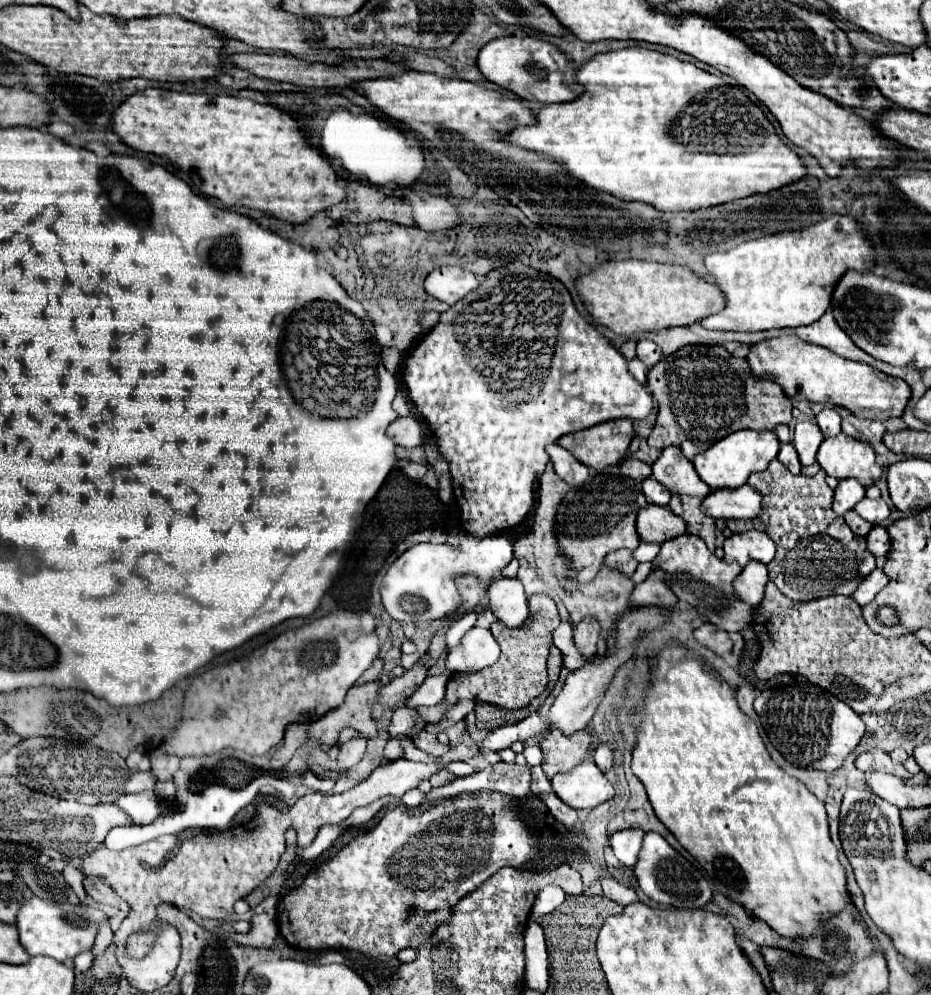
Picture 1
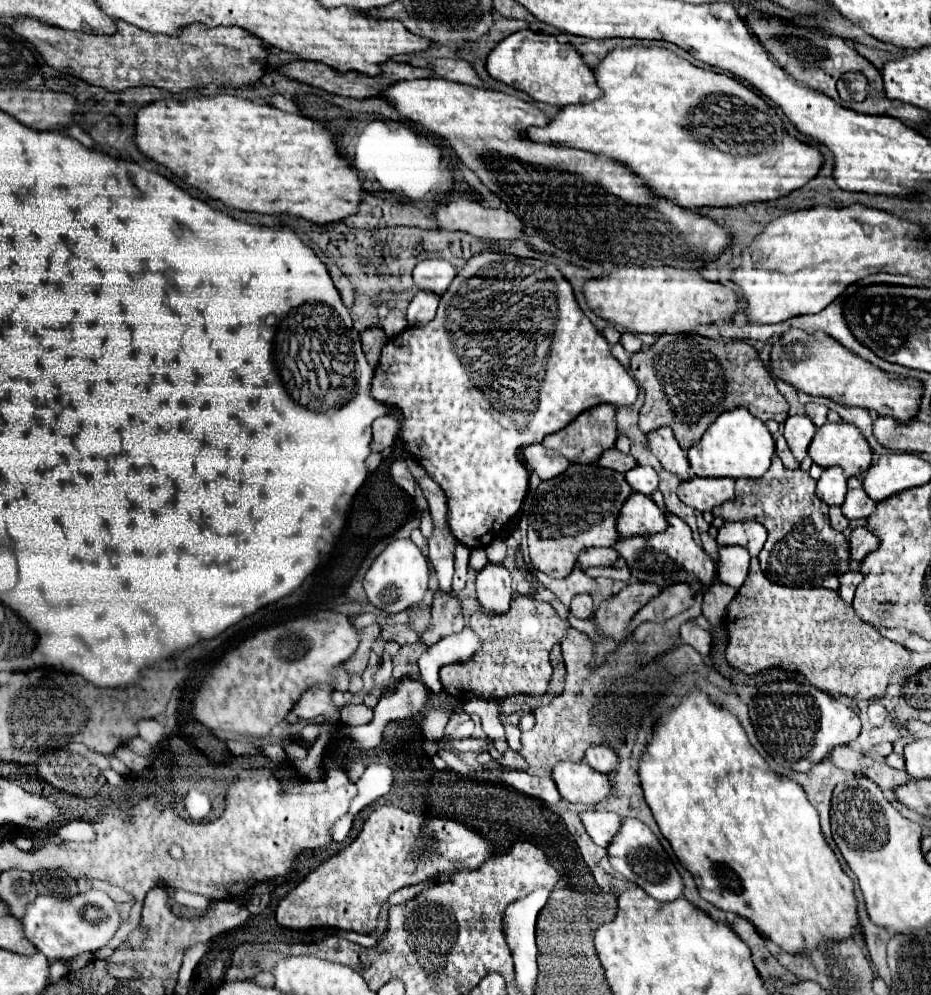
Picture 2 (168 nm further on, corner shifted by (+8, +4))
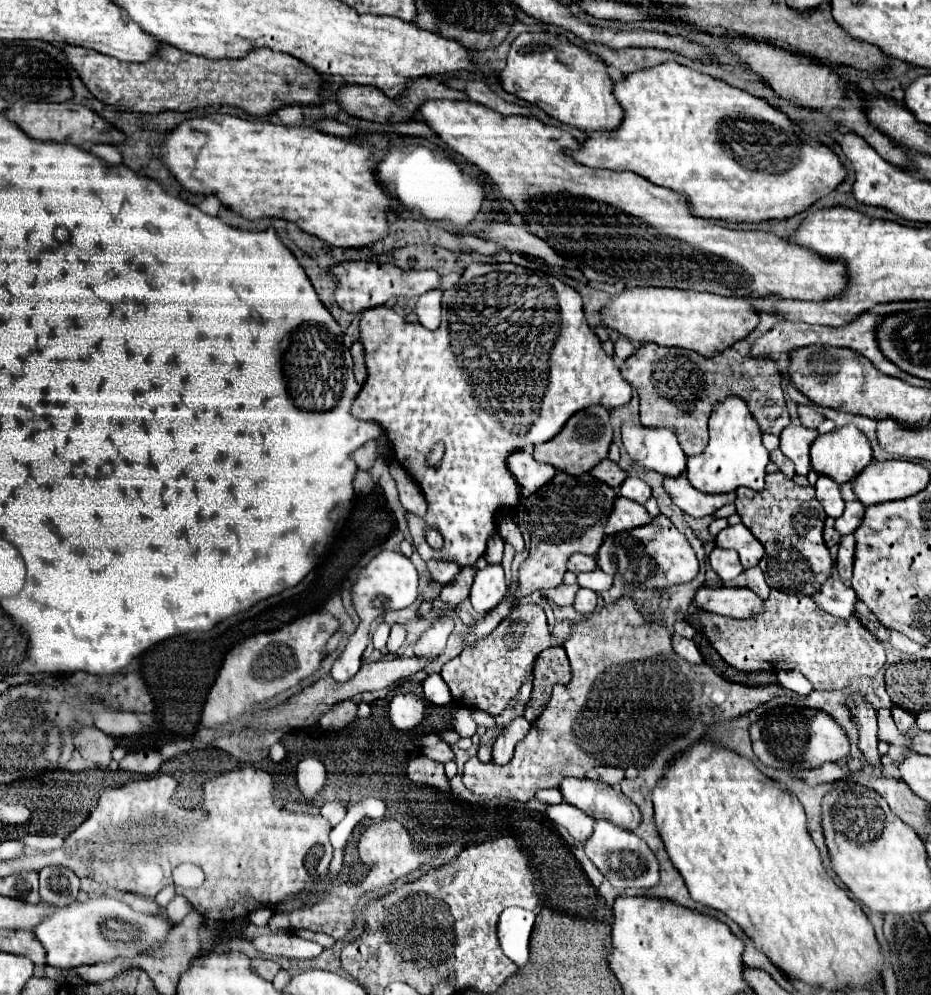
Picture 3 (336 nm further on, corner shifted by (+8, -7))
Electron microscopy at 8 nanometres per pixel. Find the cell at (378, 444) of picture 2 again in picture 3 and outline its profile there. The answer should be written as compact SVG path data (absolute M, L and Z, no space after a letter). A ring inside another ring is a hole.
M367 441L363 447L359 447L357 451L351 453L351 459L357 463L359 471L367 471L371 469L371 465L377 461L377 443L375 441Z

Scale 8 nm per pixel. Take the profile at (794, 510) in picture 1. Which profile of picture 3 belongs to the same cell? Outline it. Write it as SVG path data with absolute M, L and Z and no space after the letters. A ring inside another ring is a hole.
M775 463L767 465L767 483L763 491L751 491L747 487L737 489L737 513L741 515L743 525L763 543L765 555L759 563L765 581L771 589L783 591L783 593L803 593L803 595L813 595L819 591L819 587L827 581L829 571L833 567L833 561L829 557L829 549L823 543L823 523L827 519L821 503L815 499L815 489L813 487L799 487L793 479L787 479Z

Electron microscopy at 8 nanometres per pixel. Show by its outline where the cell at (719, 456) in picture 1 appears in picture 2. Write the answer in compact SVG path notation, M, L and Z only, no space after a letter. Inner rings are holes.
M735 408L731 412L723 412L703 434L699 444L689 450L689 464L695 476L707 478L759 478L767 472L775 442L767 430L767 426L749 414L745 408Z

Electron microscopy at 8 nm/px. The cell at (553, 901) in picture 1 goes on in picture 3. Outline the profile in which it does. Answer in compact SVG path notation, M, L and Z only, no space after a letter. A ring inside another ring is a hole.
M507 907L499 917L499 943L503 953L519 967L529 961L529 935L535 923L535 913L521 907Z

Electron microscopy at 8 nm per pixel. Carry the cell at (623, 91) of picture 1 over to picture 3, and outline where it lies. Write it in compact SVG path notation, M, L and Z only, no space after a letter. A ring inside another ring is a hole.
M675 61L629 73L625 81L615 83L615 97L625 109L621 127L611 133L591 133L571 157L595 169L633 171L653 185L683 193L689 199L691 213L697 217L723 219L727 223L783 221L803 213L847 179L847 169L829 147L819 141L815 141L815 147L803 143L795 131L795 123L765 99ZM781 153L789 155L785 163L779 163Z

